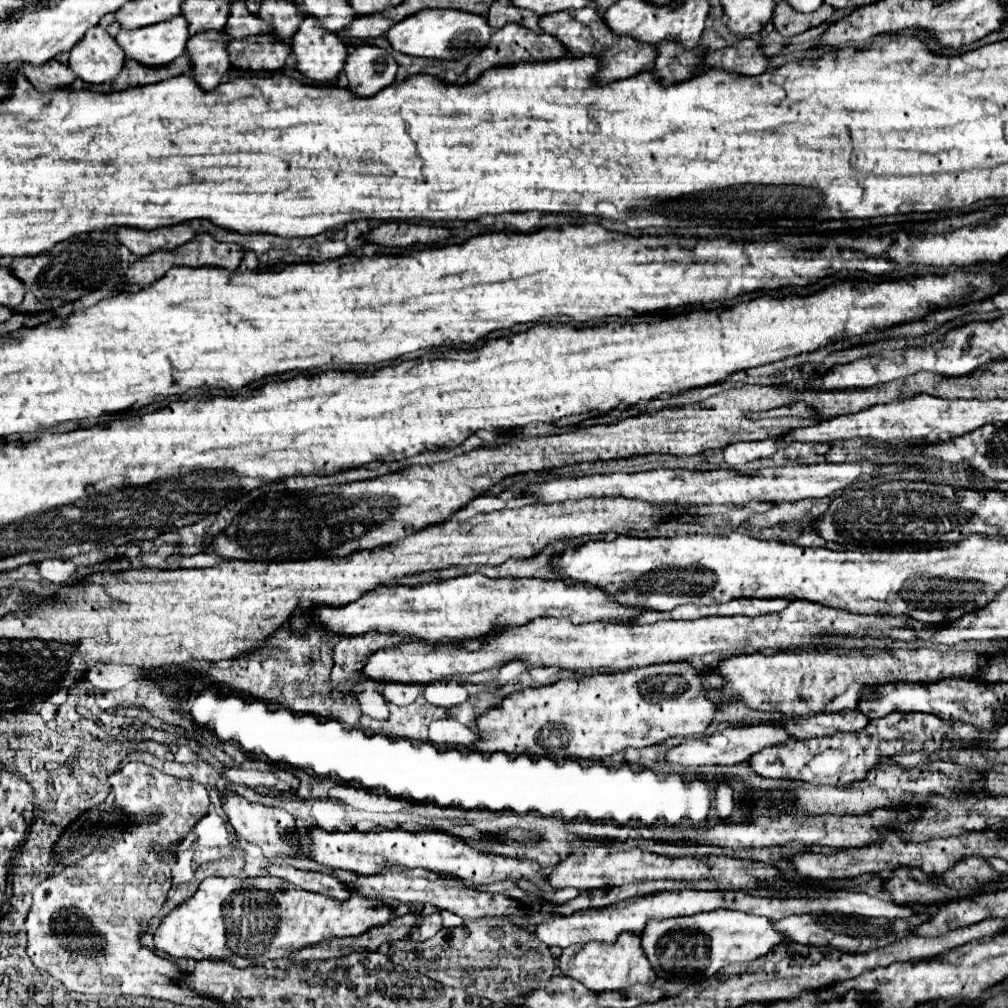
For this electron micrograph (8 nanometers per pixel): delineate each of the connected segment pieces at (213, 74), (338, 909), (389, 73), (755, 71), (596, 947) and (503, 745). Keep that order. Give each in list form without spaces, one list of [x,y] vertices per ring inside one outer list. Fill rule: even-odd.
[[[206,31],[190,37],[186,51],[194,63],[194,79],[202,89],[214,89],[230,71],[228,43],[230,35],[226,31]]]
[[[268,875],[252,881],[254,883],[246,887],[244,881],[238,877],[206,877],[190,899],[182,901],[170,915],[164,917],[158,931],[154,933],[154,947],[172,957],[186,957],[196,961],[202,959],[228,961],[236,967],[248,967],[248,965],[262,965],[266,959],[288,957],[292,951],[308,945],[316,945],[328,937],[362,935],[372,927],[386,925],[394,913],[390,905],[386,903],[380,905],[378,899],[368,899],[356,893],[348,901],[338,901],[322,893],[296,889],[280,877]]]
[[[358,45],[346,61],[344,73],[348,77],[348,87],[360,97],[372,97],[380,89],[394,83],[398,71],[396,59],[382,47]]]
[[[742,39],[738,45],[730,45],[720,51],[708,51],[706,67],[732,69],[734,73],[744,75],[760,75],[770,67],[770,59],[758,41]]]
[[[620,933],[620,937],[614,943],[590,941],[588,945],[570,945],[562,949],[558,967],[564,975],[578,979],[592,991],[628,989],[634,983],[654,983],[656,979],[652,965],[648,965],[648,959],[640,949],[640,937],[636,937],[634,933]]]
[[[686,661],[662,663],[618,673],[600,673],[584,679],[562,679],[544,687],[528,687],[504,697],[496,707],[486,709],[476,719],[478,741],[470,743],[476,751],[504,751],[508,755],[530,755],[534,759],[606,759],[626,747],[648,747],[662,743],[668,737],[698,737],[712,723],[716,707],[706,699],[706,689],[700,681],[704,669],[692,669]]]

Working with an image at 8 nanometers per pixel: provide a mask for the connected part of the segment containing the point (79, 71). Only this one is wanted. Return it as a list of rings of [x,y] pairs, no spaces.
[[[96,25],[96,27],[88,29],[84,39],[72,47],[68,63],[70,63],[70,69],[74,71],[76,77],[80,77],[88,83],[106,83],[106,81],[112,81],[122,71],[124,61],[126,61],[126,55],[120,49],[120,45],[116,43],[116,39],[104,27]]]

